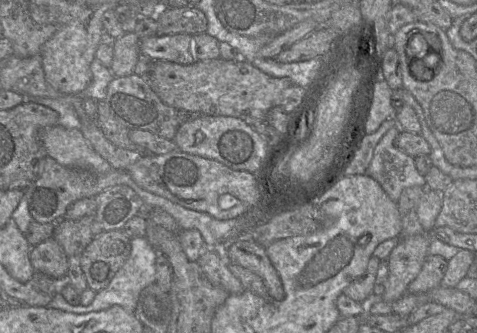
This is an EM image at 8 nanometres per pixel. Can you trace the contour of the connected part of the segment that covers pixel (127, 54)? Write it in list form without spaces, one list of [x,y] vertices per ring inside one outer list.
[[[125,32],[115,40],[113,60],[109,69],[115,77],[129,76],[134,73],[140,55],[140,39],[135,32]]]

